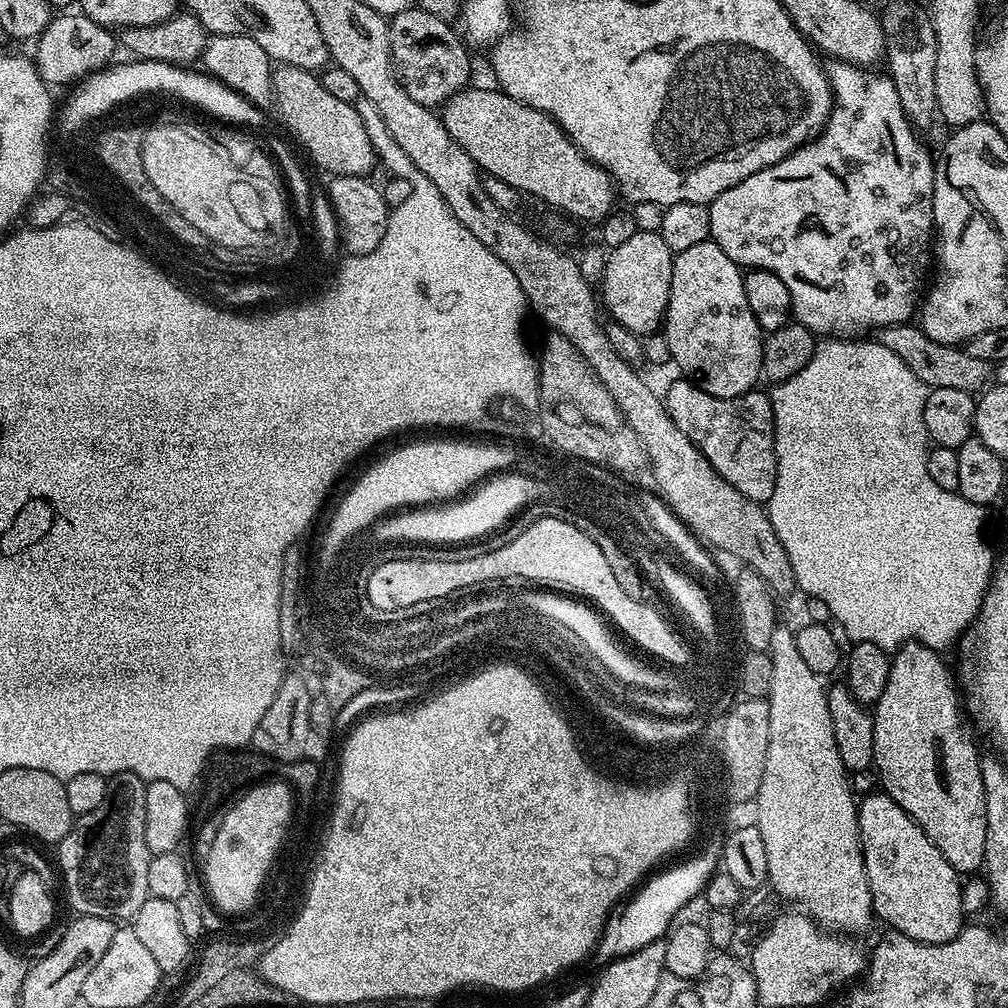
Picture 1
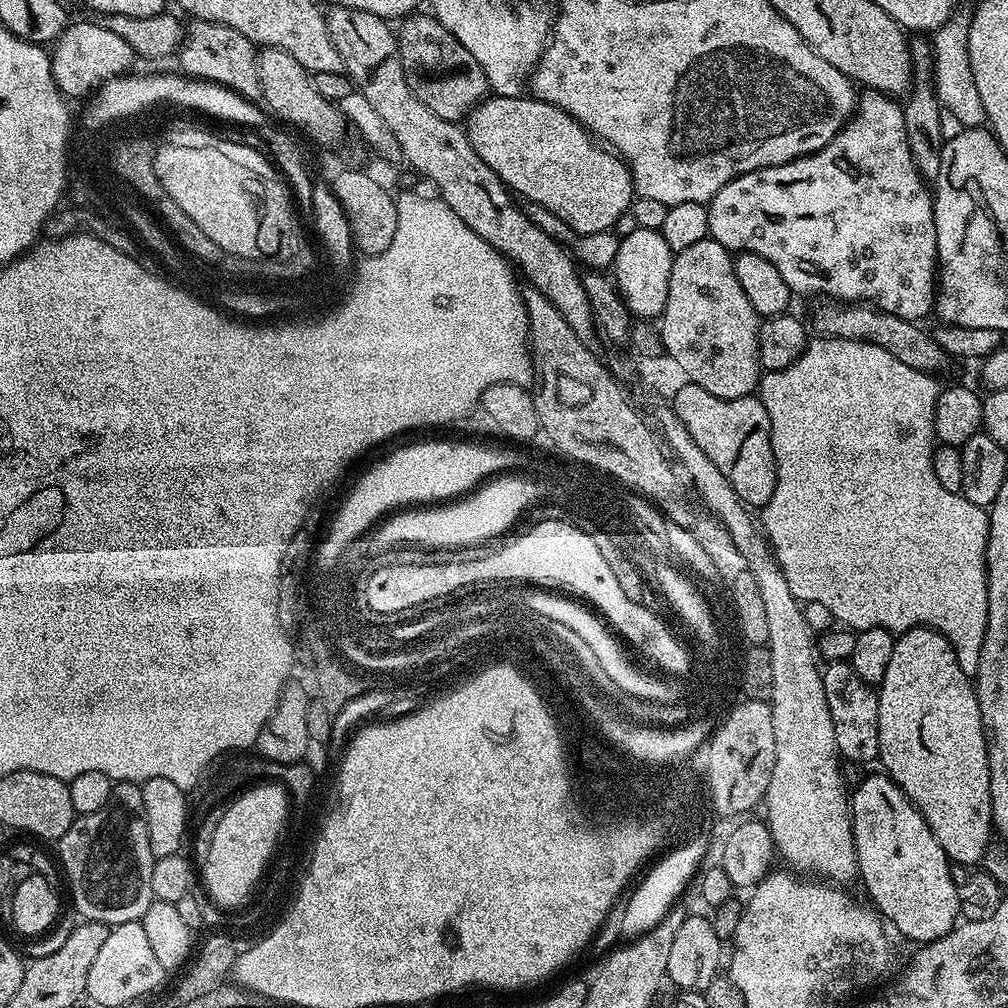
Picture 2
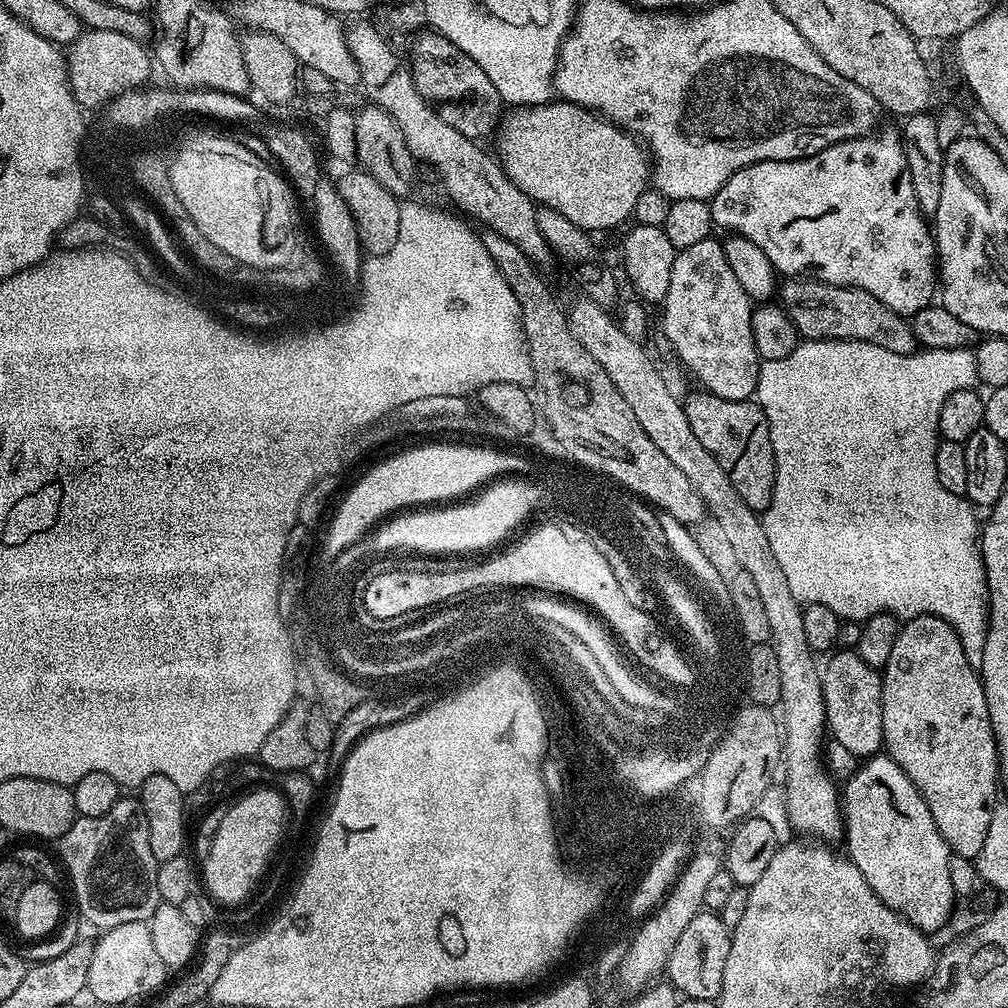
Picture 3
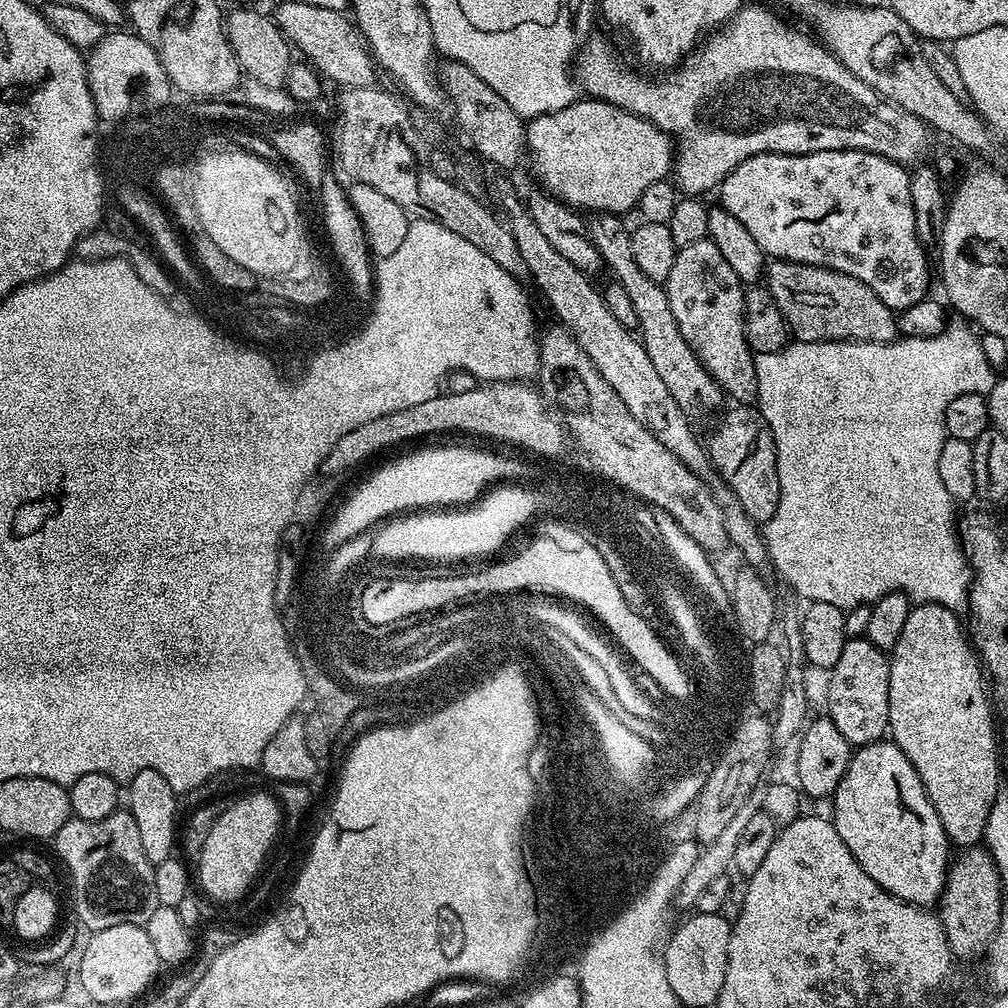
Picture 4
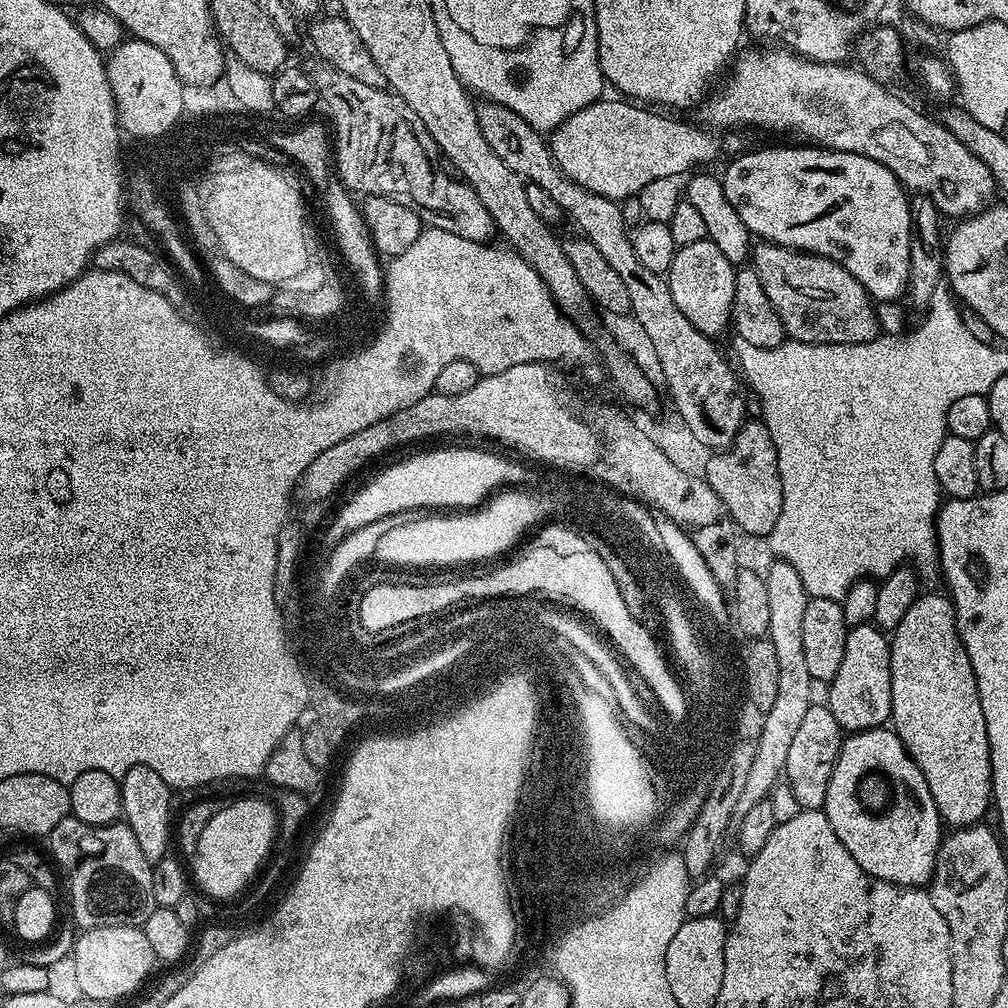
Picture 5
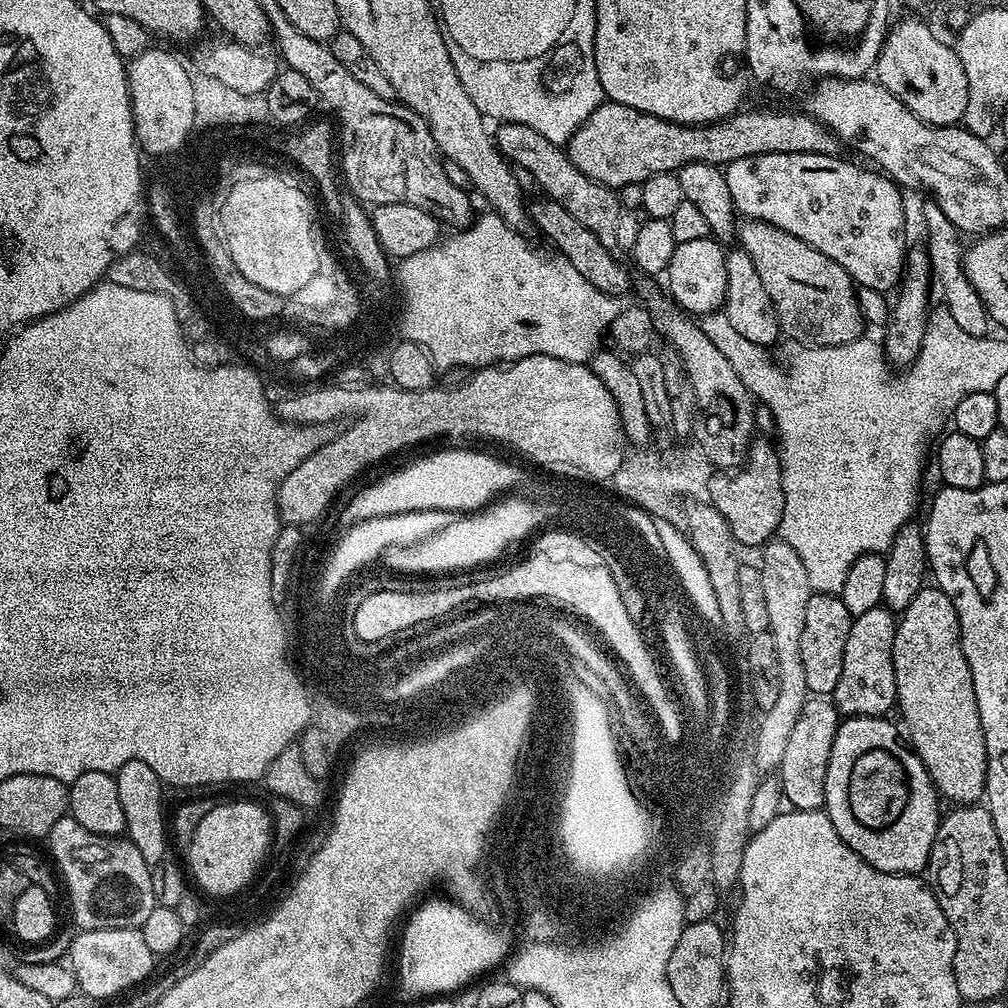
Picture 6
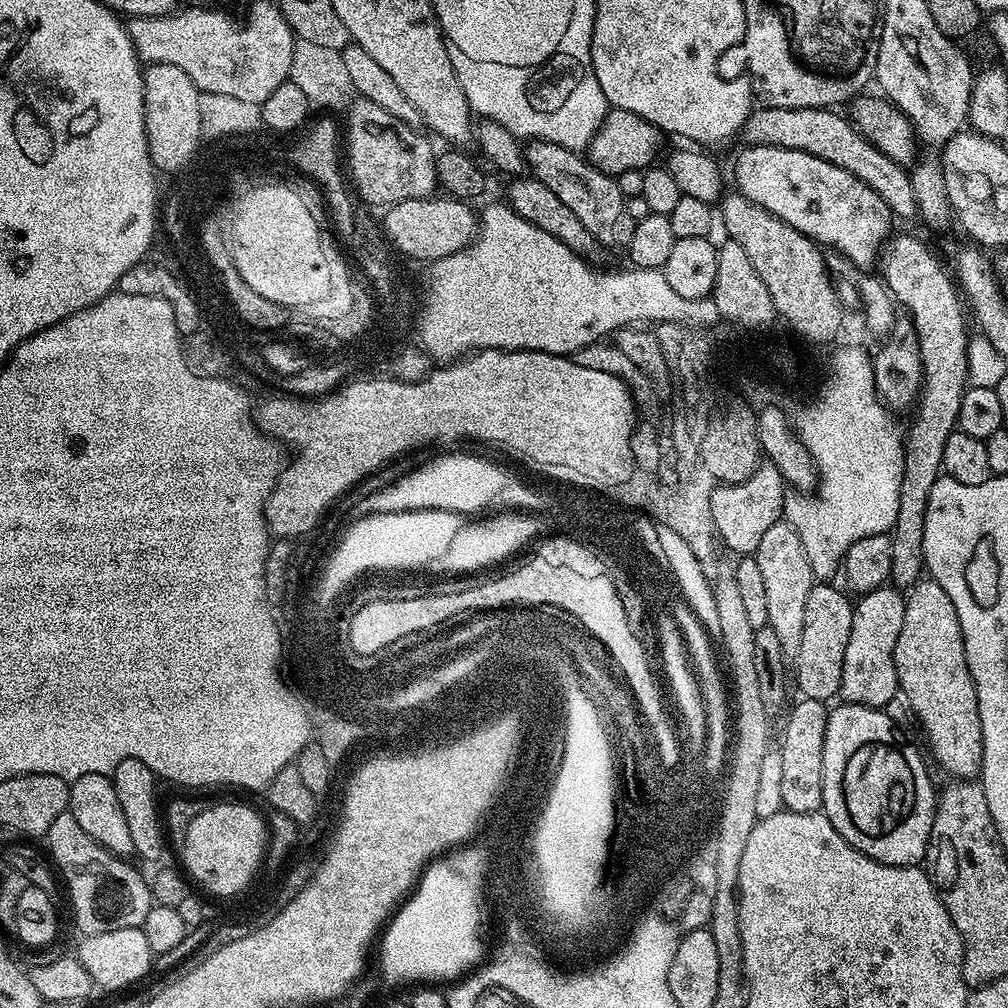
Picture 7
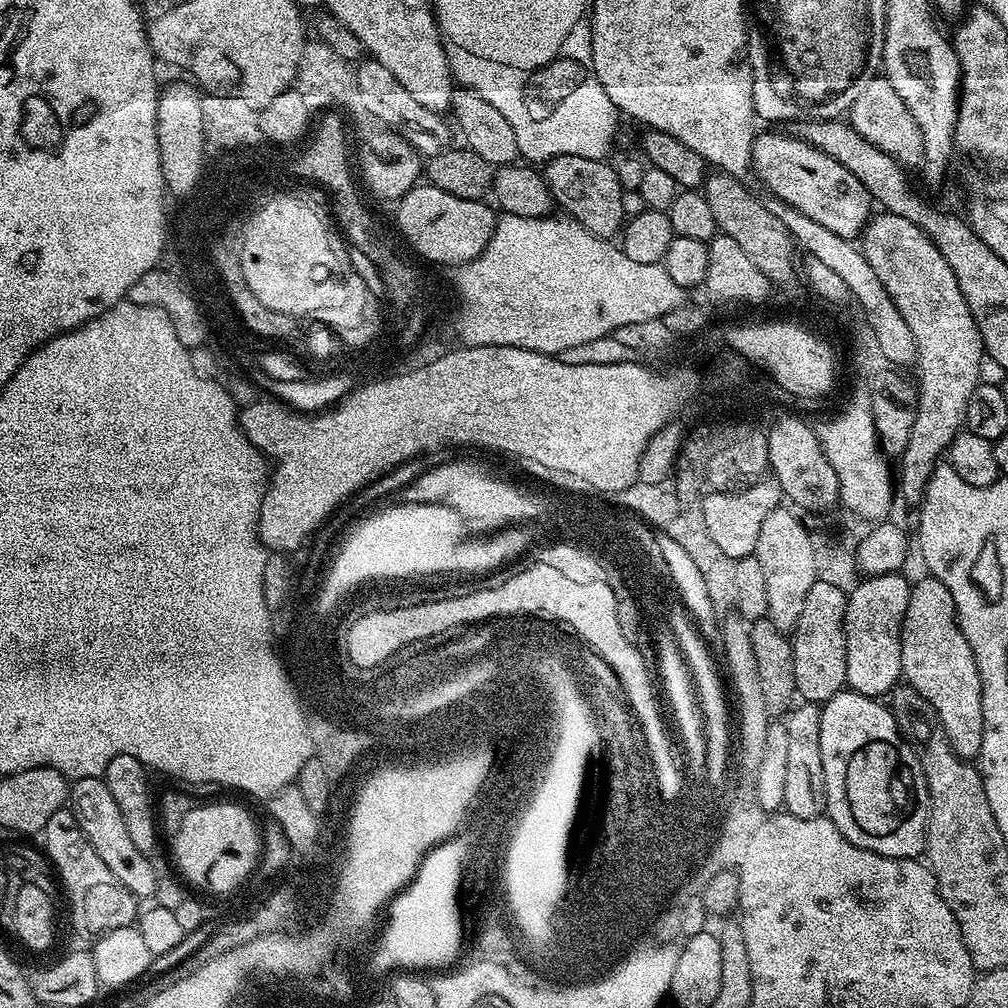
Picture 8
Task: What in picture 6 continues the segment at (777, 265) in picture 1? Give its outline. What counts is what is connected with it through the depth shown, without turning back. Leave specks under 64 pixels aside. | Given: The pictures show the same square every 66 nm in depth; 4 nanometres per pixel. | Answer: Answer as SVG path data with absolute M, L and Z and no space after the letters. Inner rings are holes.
M758 154L730 162L724 168L724 177L726 186L730 186L730 198L741 217L761 220L778 226L778 230L786 230L786 234L794 234L794 238L802 238L802 242L814 246L814 250L822 250L826 258L834 258L859 287L887 293L899 285L906 263L906 247L900 237L904 232L902 192L896 181L879 171L871 167L859 168L844 159L822 154Z

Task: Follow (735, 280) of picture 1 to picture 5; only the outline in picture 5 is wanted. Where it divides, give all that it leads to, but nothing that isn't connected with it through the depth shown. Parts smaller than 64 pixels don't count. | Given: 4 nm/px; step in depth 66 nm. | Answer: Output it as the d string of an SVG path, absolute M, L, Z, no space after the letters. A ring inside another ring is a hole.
M707 239L677 248L666 279L678 310L690 318L692 325L701 334L716 338L724 327L729 327L732 320L736 274L737 269L722 255L722 250L718 250L718 246Z

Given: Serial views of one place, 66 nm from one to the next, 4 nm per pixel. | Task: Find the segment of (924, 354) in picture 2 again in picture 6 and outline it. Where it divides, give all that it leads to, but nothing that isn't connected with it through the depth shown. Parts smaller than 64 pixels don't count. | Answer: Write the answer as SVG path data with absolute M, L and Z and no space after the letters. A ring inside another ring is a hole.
M745 219L738 228L739 247L750 256L789 341L814 348L849 344L865 335L866 321L858 306L857 285L845 268L802 238L761 220Z

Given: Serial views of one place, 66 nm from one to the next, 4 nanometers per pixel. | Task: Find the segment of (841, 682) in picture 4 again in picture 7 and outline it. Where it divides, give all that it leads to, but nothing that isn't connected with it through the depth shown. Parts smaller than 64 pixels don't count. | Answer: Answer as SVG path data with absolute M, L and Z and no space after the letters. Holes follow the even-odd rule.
M895 586L871 590L855 601L850 642L846 642L846 658L842 661L842 686L838 693L843 703L884 710L898 696L900 679L894 666L894 642L898 630L902 630L904 601L901 589Z

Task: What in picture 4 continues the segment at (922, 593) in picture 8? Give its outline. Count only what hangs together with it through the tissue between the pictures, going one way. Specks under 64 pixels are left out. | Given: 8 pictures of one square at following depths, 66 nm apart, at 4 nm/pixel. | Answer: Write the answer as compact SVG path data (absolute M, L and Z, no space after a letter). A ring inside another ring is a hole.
M916 604L909 610L902 634L890 651L890 718L888 732L893 744L898 745L902 754L910 758L922 786L938 810L945 834L957 849L963 850L979 845L984 838L986 820L994 805L1002 781L1000 760L996 757L996 724L992 721L994 704L988 701L984 689L986 676L982 671L979 656L976 655L969 637L960 629L960 620L951 608L937 604Z

